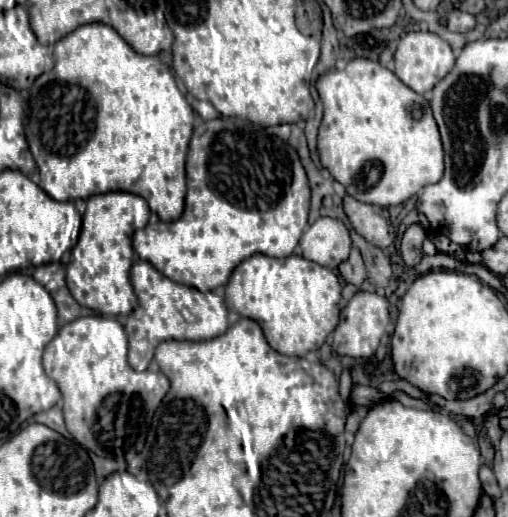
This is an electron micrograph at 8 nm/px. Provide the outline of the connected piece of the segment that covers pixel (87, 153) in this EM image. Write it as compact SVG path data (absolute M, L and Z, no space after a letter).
M84 24L58 40L54 60L58 78L66 84L78 84L84 88L94 98L97 112L95 130L80 152L60 152L58 144L54 144L54 148L46 148L46 152L32 152L42 176L40 188L60 202L90 198L94 194L114 190L134 192L150 204L150 210L156 212L160 220L178 220L184 210L184 162L194 130L194 112L178 90L168 66L158 56L142 56L134 52L134 48L130 48L130 44L126 44L126 40L122 40L122 36L106 24Z

